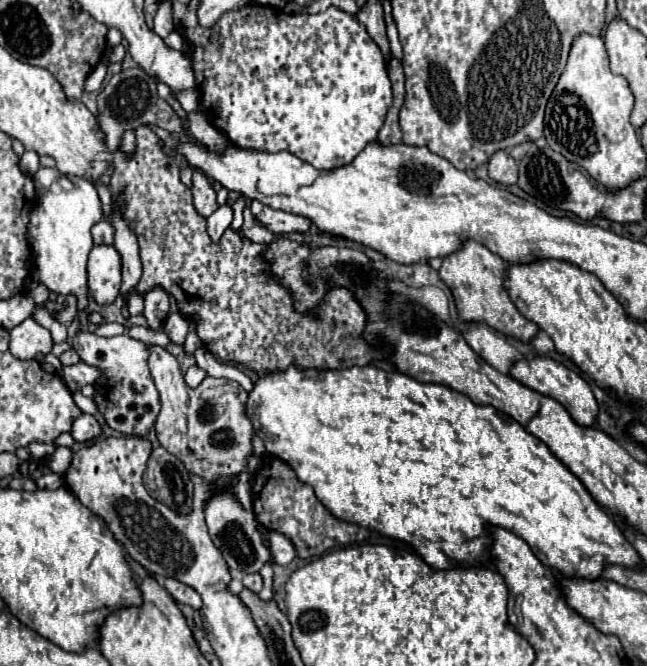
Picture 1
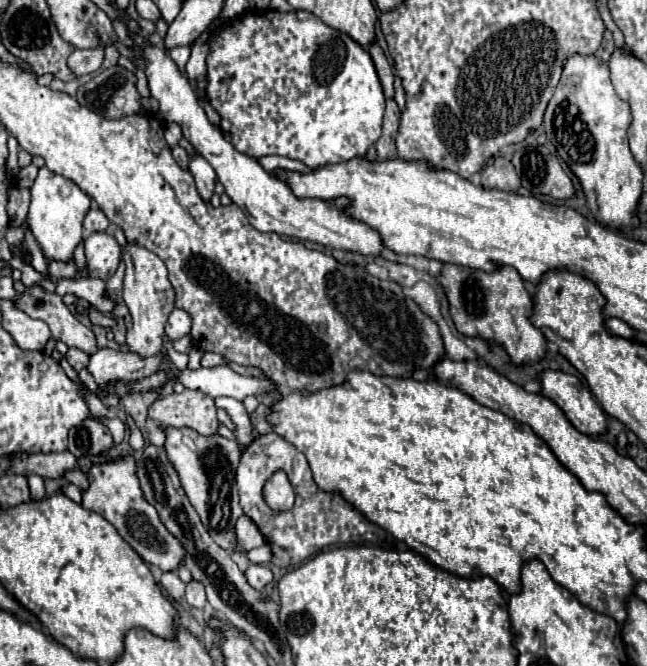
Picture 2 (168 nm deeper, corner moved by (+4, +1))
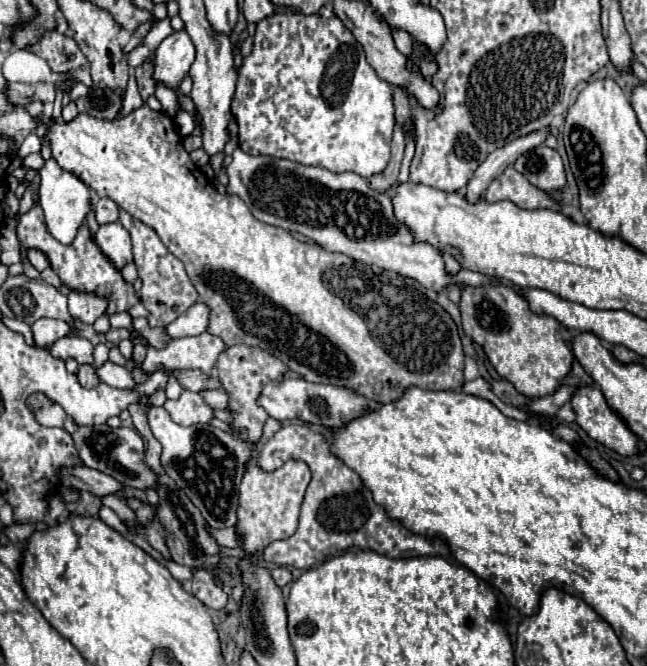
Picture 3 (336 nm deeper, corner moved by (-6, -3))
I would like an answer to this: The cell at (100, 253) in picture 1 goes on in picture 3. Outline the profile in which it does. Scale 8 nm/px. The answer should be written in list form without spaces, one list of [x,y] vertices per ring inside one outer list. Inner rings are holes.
[[[121,222],[101,224],[95,234],[95,242],[103,250],[103,254],[115,264],[115,268],[123,268],[127,262],[133,260],[131,236],[121,226]]]

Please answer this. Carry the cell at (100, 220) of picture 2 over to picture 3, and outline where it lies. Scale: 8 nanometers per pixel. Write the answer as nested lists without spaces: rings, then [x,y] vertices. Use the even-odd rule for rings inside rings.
[[[99,198],[95,204],[95,214],[99,224],[109,224],[119,220],[119,206],[111,198]]]

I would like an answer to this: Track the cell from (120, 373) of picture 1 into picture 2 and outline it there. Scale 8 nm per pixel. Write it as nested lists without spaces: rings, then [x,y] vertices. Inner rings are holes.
[[[39,286],[25,288],[23,298],[15,304],[19,310],[27,312],[31,318],[47,322],[55,340],[65,342],[69,348],[79,348],[85,354],[97,352],[97,338],[91,328],[83,326],[63,304],[61,296],[49,294]]]

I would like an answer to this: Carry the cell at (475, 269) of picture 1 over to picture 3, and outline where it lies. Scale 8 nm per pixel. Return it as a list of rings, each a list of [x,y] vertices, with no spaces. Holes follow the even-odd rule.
[[[497,284],[485,288],[465,286],[459,304],[463,316],[463,330],[477,342],[497,374],[511,382],[515,390],[527,398],[543,398],[553,394],[561,380],[571,372],[573,350],[571,332],[567,332],[555,318],[533,314],[527,300],[517,294],[513,286]]]

